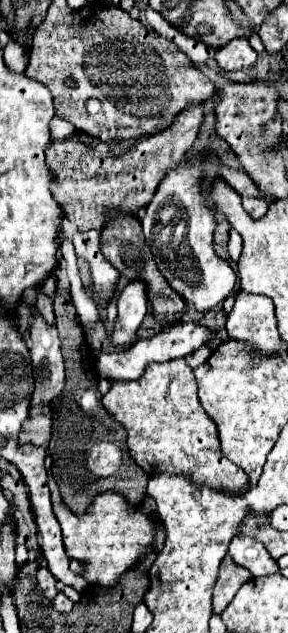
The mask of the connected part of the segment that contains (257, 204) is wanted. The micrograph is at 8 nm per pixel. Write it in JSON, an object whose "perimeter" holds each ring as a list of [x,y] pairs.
{"perimeter":[[[244,197],[244,209],[250,213],[250,217],[260,219],[260,217],[266,213],[268,205],[266,205],[266,201],[264,201],[264,199],[256,199],[256,197]]]}

